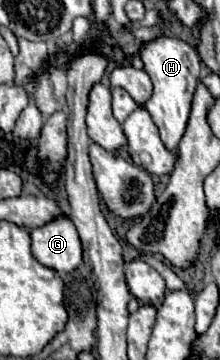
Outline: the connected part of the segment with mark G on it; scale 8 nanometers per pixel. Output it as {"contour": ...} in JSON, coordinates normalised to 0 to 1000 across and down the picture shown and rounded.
{"contour":[[[309,600],[136,644],[155,717],[264,761],[309,761],[373,733],[373,683],[345,628]]]}

